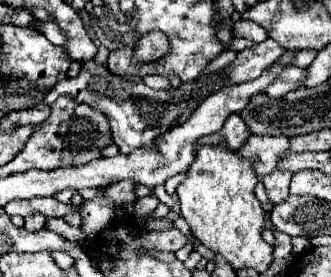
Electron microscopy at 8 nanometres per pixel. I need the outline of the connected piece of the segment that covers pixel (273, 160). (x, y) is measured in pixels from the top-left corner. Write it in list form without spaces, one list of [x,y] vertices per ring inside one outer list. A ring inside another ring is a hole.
[[[250,135],[244,147],[240,147],[242,157],[252,157],[256,155],[258,159],[254,161],[254,173],[258,177],[264,177],[276,169],[278,159],[282,157],[284,151],[288,151],[290,143],[288,137],[268,137],[268,135]]]

